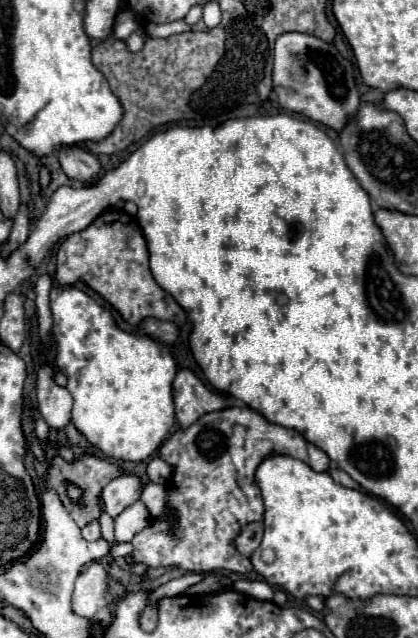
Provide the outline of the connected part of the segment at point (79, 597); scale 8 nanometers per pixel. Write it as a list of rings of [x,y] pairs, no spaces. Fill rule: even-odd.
[[[93,561],[75,581],[73,611],[81,617],[95,617],[99,611],[109,607],[109,573],[97,561]]]

